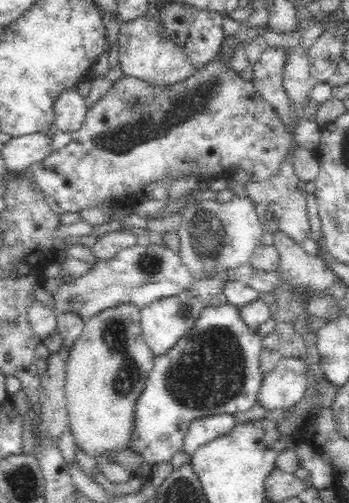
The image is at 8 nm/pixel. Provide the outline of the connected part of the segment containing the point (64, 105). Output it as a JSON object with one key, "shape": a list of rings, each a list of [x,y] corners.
{"shape":[[[70,89],[54,103],[55,122],[61,133],[73,134],[82,129],[88,113],[88,104],[78,90]]]}

